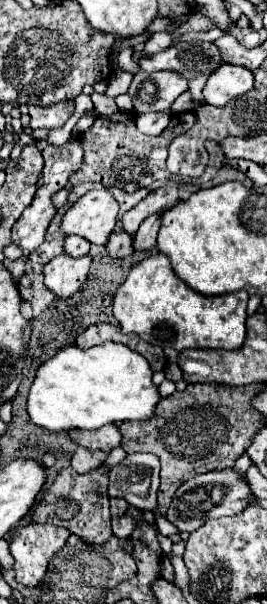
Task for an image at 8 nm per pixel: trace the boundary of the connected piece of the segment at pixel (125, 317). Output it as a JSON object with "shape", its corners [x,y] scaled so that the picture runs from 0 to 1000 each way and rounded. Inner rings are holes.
{"shape":[[[573,421],[491,444],[476,464],[423,493],[423,523],[446,530],[453,546],[468,553],[506,550],[558,570],[648,576],[663,583],[693,576],[880,579],[910,573],[925,556],[918,530],[933,487],[903,480],[828,490],[760,490],[678,467],[633,440],[618,421]]]}

